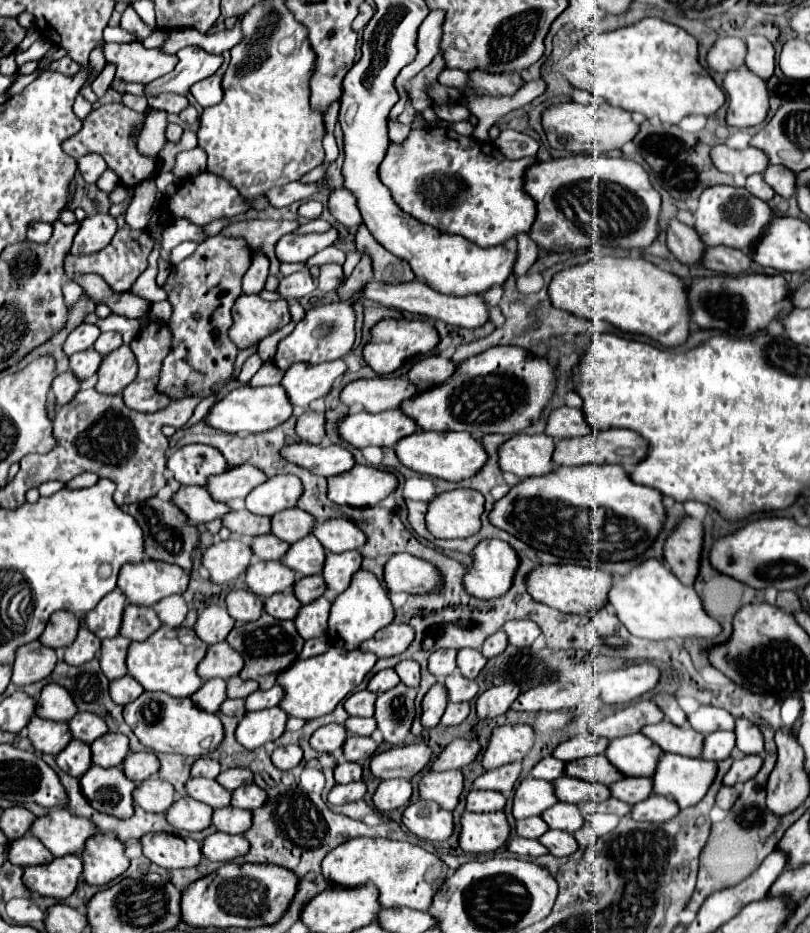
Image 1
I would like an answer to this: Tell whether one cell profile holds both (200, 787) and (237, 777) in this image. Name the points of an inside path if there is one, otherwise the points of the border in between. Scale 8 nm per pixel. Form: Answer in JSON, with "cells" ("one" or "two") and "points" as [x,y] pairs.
{"cells":"two","points":[[215,779],[219,784],[221,784],[221,786],[224,786],[227,790],[229,790],[229,792],[232,793]]}

